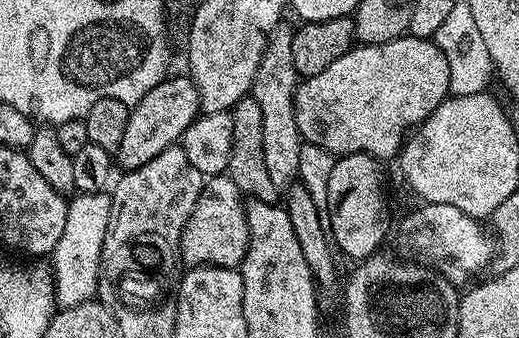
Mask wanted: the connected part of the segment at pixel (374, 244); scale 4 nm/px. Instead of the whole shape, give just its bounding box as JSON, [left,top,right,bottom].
[325,154,389,260]

